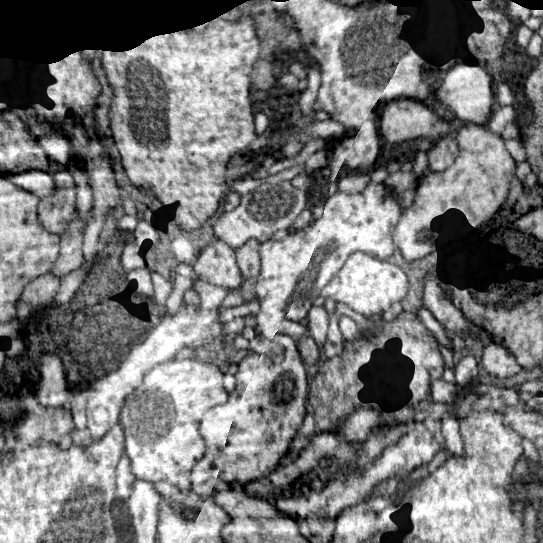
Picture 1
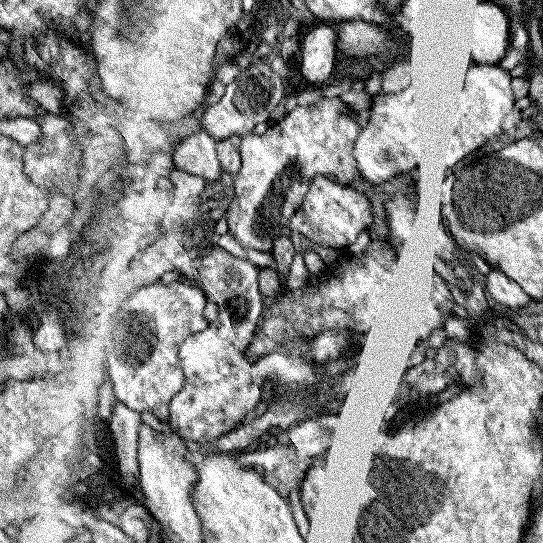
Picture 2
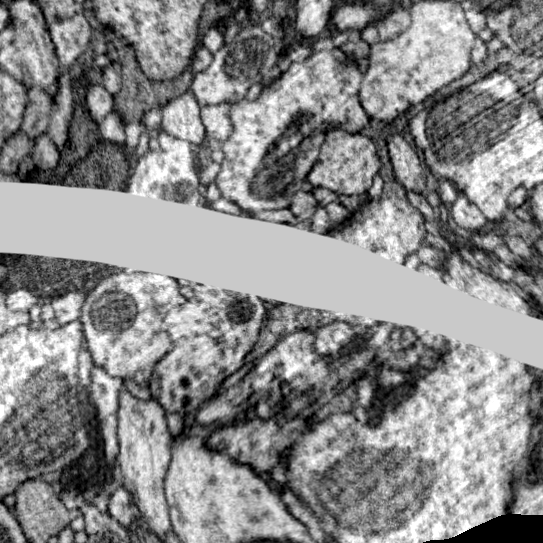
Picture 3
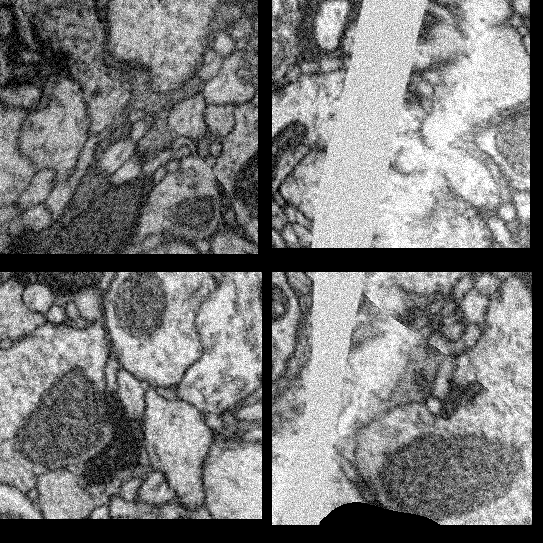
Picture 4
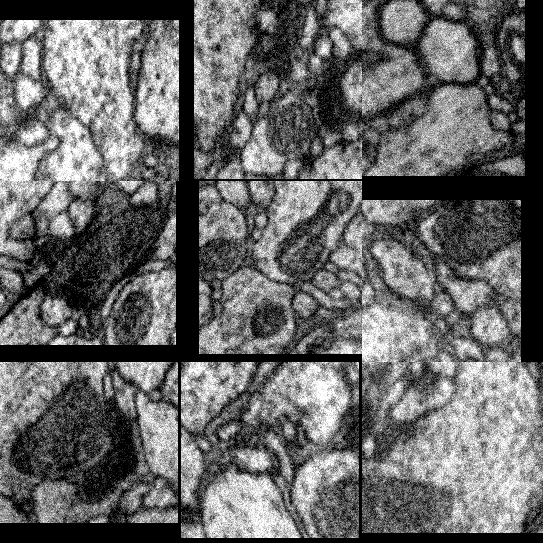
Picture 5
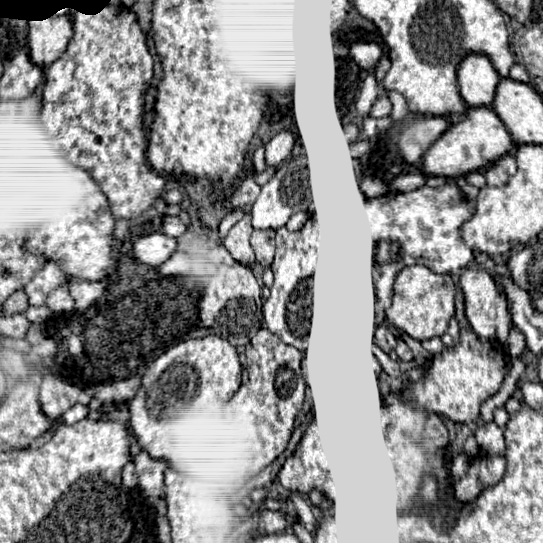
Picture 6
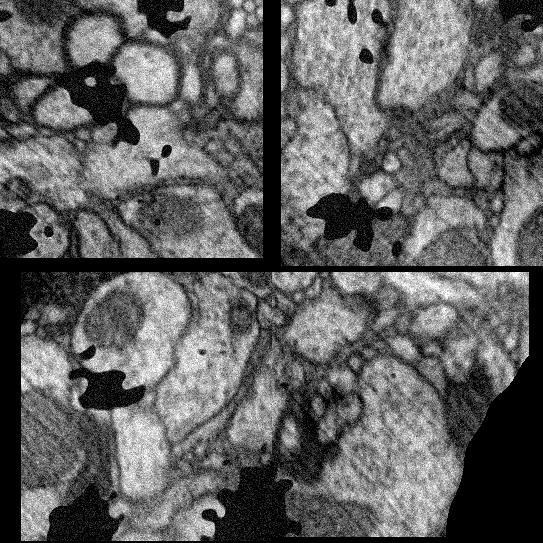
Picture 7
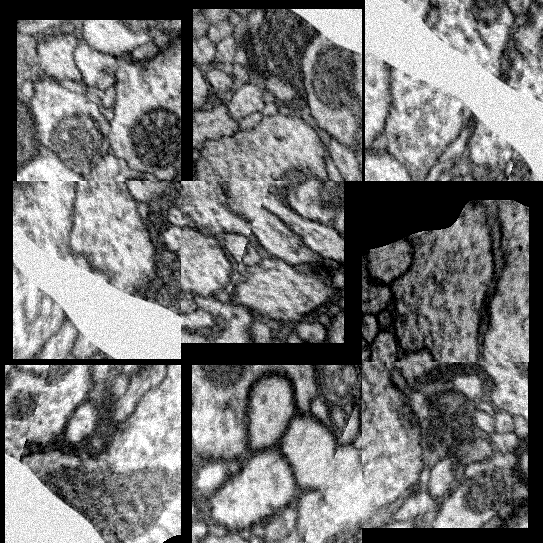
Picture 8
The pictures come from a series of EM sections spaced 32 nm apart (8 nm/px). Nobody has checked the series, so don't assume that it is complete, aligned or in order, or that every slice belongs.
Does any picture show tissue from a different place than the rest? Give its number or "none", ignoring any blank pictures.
none

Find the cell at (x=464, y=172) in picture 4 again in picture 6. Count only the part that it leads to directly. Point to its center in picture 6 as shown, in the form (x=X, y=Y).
(x=489, y=316)

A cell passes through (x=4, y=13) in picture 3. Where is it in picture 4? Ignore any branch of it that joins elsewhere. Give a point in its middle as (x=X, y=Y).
(x=28, y=95)

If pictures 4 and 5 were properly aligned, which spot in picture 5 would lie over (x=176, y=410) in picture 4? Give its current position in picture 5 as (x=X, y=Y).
(x=164, y=415)

